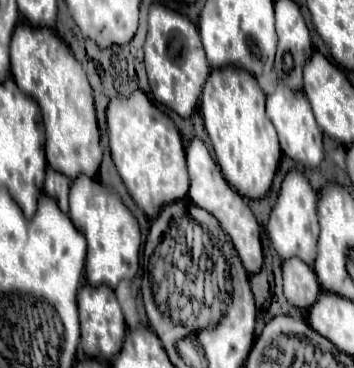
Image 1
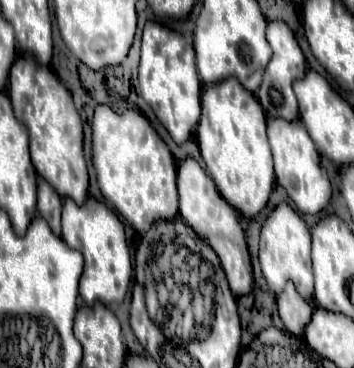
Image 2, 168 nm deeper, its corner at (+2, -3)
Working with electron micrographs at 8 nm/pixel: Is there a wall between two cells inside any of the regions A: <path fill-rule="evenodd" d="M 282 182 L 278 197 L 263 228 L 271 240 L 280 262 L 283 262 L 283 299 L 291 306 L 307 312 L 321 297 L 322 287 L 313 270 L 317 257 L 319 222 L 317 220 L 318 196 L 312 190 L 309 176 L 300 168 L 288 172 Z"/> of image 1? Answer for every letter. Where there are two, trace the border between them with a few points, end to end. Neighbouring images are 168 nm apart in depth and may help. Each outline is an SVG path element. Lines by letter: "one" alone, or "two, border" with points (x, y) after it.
A: two, border (283, 263), (290, 257), (297, 257), (312, 267)

